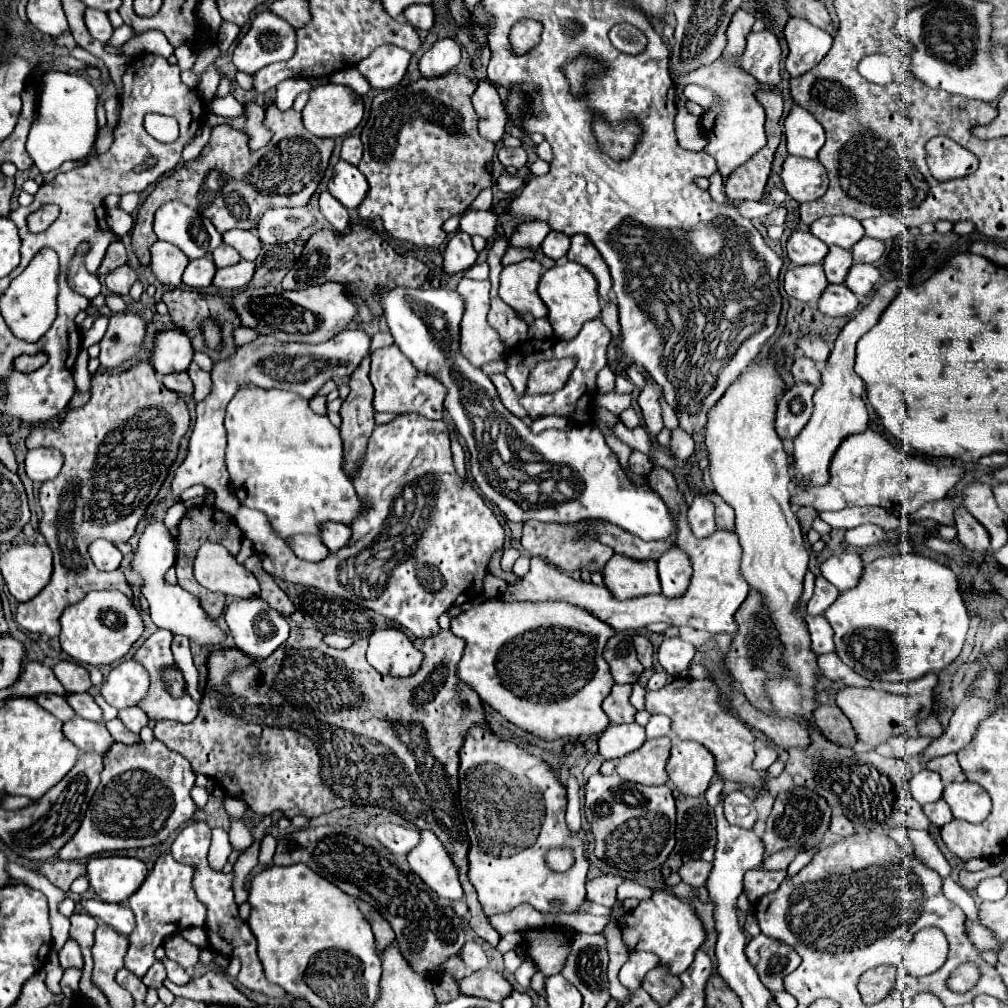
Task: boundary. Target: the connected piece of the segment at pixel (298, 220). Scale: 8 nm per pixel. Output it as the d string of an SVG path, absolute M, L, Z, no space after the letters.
M307 207L269 209L257 225L257 235L263 243L269 245L289 243L295 241L303 229L311 227L313 221L315 217L309 213Z

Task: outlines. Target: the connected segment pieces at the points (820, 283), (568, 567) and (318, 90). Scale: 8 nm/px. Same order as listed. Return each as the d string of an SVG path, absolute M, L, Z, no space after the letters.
M821 265L795 267L785 273L785 291L789 297L795 297L803 303L817 301L827 287L827 279Z
M525 521L521 545L529 555L537 555L537 557L549 561L551 565L557 565L561 571L567 571L567 573L581 571L581 569L589 569L591 573L603 571L605 563L613 555L611 547L607 547L595 539L579 539L579 541L565 539L563 527L559 527L557 523L543 523L543 521Z
M323 83L313 87L309 93L309 101L303 109L303 125L315 137L343 137L361 123L363 111L365 111L363 97L357 95L353 89L335 83Z

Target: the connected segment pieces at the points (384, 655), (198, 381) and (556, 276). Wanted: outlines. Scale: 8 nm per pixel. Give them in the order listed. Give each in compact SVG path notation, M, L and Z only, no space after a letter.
M399 629L375 631L369 637L367 661L381 673L391 677L409 677L419 671L423 653L415 649L409 637Z
M191 363L187 373L189 373L189 377L191 377L193 385L195 385L195 395L193 397L199 403L211 393L211 375L207 371L203 371L197 363Z
M575 261L555 265L549 271L545 271L539 281L539 297L543 299L543 303L549 309L549 321L553 325L557 339L567 341L567 339L575 337L581 331L585 321L591 321L591 319L599 317L599 313L601 313L595 277L587 267L583 267Z

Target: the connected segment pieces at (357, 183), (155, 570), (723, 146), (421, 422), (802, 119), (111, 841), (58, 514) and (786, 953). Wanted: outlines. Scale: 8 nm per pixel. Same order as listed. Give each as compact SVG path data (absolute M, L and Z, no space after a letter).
M339 161L335 165L335 173L327 185L327 191L347 209L357 209L367 195L367 189L369 185L363 173L347 161Z
M163 519L151 521L145 527L145 531L143 531L143 535L139 539L137 551L133 553L131 569L137 571L141 575L141 579L143 579L141 595L149 601L153 623L157 627L169 629L175 635L185 635L187 639L191 639L193 643L197 643L201 647L209 647L209 649L221 647L225 643L227 635L221 631L221 627L213 619L209 619L209 615L201 609L195 595L187 593L179 585L171 585L171 583L165 581L165 573L175 563L175 557L177 557L177 539L169 533Z
M739 9L731 19L731 25L727 29L727 45L719 59L715 59L711 65L703 65L701 69L693 69L687 75L675 75L673 69L669 69L671 77L677 85L685 87L689 83L695 83L699 87L711 89L719 97L719 105L715 105L715 109L705 111L701 121L703 121L705 137L709 141L705 147L705 153L709 153L717 161L717 167L723 177L729 177L739 165L747 163L765 145L765 129L763 129L765 109L757 101L755 93L757 91L773 91L775 87L755 85L755 79L749 73L743 73L743 69L739 69L739 63L735 63L737 57L745 49L745 37L751 31L753 23L755 23L753 15Z
M419 413L397 415L393 421L373 429L365 459L359 463L359 471L353 477L353 485L359 497L365 499L367 511L351 525L353 537L349 545L317 563L299 559L285 539L273 533L263 513L239 507L235 521L253 541L255 553L263 561L263 569L275 579L315 587L321 593L343 597L355 605L375 611L377 615L401 623L415 637L433 637L439 633L437 617L441 613L465 603L467 599L479 599L489 559L493 551L503 547L503 527L499 519L475 487L467 481L463 483L455 475L445 421L431 421Z
M793 105L785 119L785 137L789 155L805 159L817 159L817 153L825 143L825 131L821 123L799 105Z
M161 741L153 743L113 743L105 753L101 785L93 795L85 819L77 833L59 849L59 859L81 861L101 851L139 849L165 843L195 813L189 797L193 771L185 757L169 751Z
M139 363L139 365L135 365L133 369L123 371L123 373L107 373L107 371L103 371L103 373L93 375L93 379L91 379L91 399L87 401L87 405L77 407L77 409L71 409L71 411L65 415L65 421L61 423L59 429L35 427L35 429L31 431L31 435L27 437L27 447L51 447L51 449L57 449L57 451L63 455L65 461L63 461L63 467L61 467L59 475L57 475L55 479L43 483L41 489L39 489L39 505L41 505L41 509L43 509L43 517L41 517L41 523L39 523L39 531L45 535L47 545L49 545L51 551L53 551L53 565L55 565L55 569L53 569L53 575L51 575L49 585L47 585L37 597L33 597L33 599L27 601L27 603L19 603L17 613L15 613L15 621L17 621L23 629L33 631L33 633L41 633L41 635L47 635L47 637L59 637L59 613L63 613L63 609L65 609L67 605L73 605L73 603L77 603L79 599L83 599L83 597L85 597L89 591L93 591L93 589L119 589L119 591L125 593L127 597L133 597L133 591L131 591L131 587L127 585L125 575L123 575L119 569L117 569L117 571L101 571L101 569L97 569L97 567L91 563L91 557L89 557L87 547L89 547L91 541L95 541L95 539L99 539L99 537L101 537L101 539L109 539L109 541L113 541L113 543L119 543L119 541L127 541L127 539L135 533L135 527L137 527L141 515L145 513L147 505L155 499L157 491L159 491L161 485L163 485L163 479L165 479L165 475L167 475L169 465L171 465L171 463L175 461L175 457L177 457L179 441L181 441L181 437L187 433L189 423L191 423L191 419L189 419L189 411L187 411L185 401L183 401L175 391L167 389L167 387L161 383L159 375L155 373L155 369L153 369L149 363Z
M767 935L753 937L745 947L745 955L759 971L759 979L771 993L783 991L783 979L801 963L801 957L789 945L783 945Z

